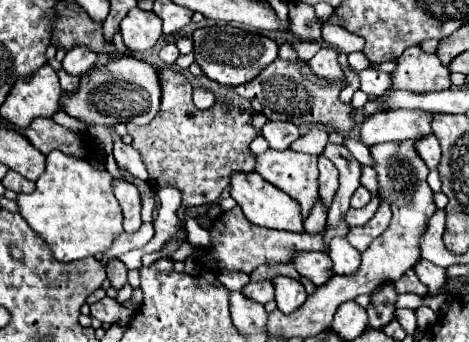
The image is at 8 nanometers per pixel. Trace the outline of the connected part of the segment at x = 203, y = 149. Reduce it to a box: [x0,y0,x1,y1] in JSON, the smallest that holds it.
[128,68,258,216]

